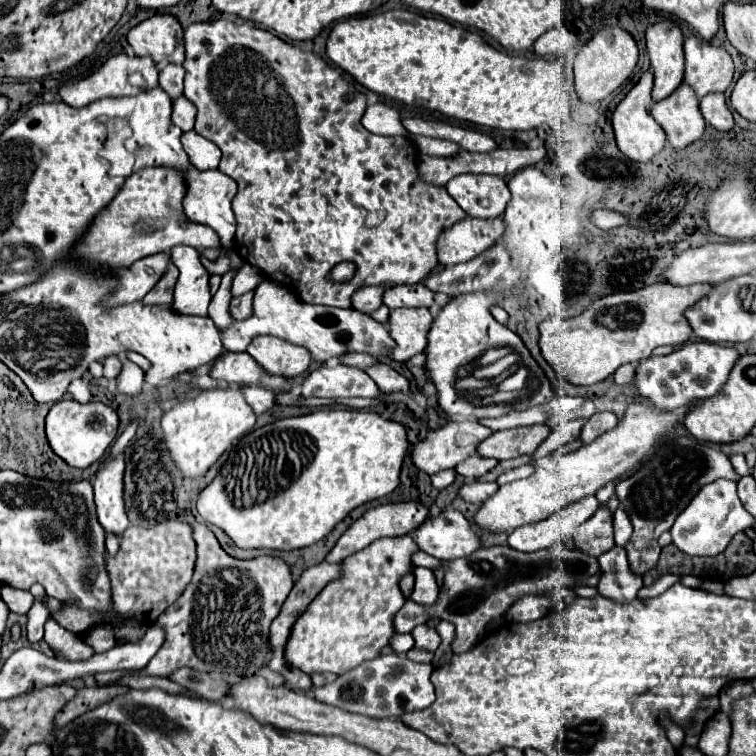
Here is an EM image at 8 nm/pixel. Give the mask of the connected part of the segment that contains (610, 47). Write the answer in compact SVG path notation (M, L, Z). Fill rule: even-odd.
M602 27L594 37L578 51L574 59L574 85L576 93L586 103L598 103L620 87L638 63L638 47L634 37L622 27Z

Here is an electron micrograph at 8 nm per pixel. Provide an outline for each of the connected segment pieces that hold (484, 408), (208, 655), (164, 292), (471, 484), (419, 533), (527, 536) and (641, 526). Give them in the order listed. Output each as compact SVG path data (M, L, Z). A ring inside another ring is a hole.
M466 293L466 295L458 295L454 297L454 301L450 301L446 307L440 309L440 315L434 319L430 331L428 331L428 345L426 345L426 373L432 379L432 383L438 389L438 405L442 407L442 411L446 415L464 415L468 419L482 419L482 417L500 417L512 409L526 409L532 405L540 405L546 403L554 397L554 389L550 385L550 381L544 377L544 373L538 367L532 367L532 377L536 377L540 381L538 391L520 401L520 403L502 403L502 405L472 405L468 399L464 399L458 391L456 391L456 373L460 367L474 363L482 353L486 353L490 347L514 347L514 351L522 357L524 365L532 365L536 363L528 349L524 347L522 339L512 333L506 325L498 323L492 315L490 315L490 307L494 303L498 303L498 299L504 299L510 295L500 295L500 293ZM538 371L538 373L536 373Z
M190 523L194 531L196 541L196 569L192 583L186 587L186 591L172 603L160 617L158 625L166 631L166 643L160 647L160 651L150 659L146 665L148 675L160 675L166 677L172 671L180 667L192 667L198 671L216 671L232 677L250 677L254 675L262 665L268 663L268 637L270 637L270 623L278 617L278 611L282 603L286 601L290 589L292 589L292 575L290 567L278 559L278 557L258 557L250 561L240 561L220 547L212 531L202 523Z
M168 263L166 267L166 273L162 275L162 279L156 283L156 287L142 299L142 303L148 303L148 305L160 305L160 307L166 307L166 309L172 309L172 293L174 293L174 285L178 281L178 269Z
M464 481L464 485L458 489L458 495L464 499L464 501L470 501L470 503L482 503L484 499L488 499L490 495L494 495L498 489L496 483L488 483L488 481Z
M450 507L432 519L428 517L422 527L416 527L410 535L420 551L442 561L466 557L480 549L480 537L472 523L460 511Z
M588 495L578 503L570 503L570 507L562 507L562 511L556 511L550 519L514 529L508 535L508 545L524 553L548 549L556 541L564 541L572 533L572 529L590 519L596 509L598 499L594 495Z
M668 437L634 475L618 483L616 495L620 499L620 507L628 511L634 525L634 537L630 539L630 543L626 543L628 563L634 573L644 575L646 565L648 571L656 567L656 561L660 557L656 539L660 537L660 533L670 531L672 523L686 509L690 499L694 499L694 495L714 479L730 479L734 483L740 479L740 475L736 475L736 471L732 469L728 455L724 455L720 449L708 447L694 437Z

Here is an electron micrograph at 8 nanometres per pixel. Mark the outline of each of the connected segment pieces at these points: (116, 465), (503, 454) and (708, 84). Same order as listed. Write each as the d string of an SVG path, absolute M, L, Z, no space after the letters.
M124 453L110 459L94 477L94 501L100 525L114 535L122 535L130 525L124 511Z
M548 425L514 427L514 429L498 431L478 445L478 455L496 461L528 455L534 451L534 447L538 447L546 439L548 433L550 433Z
M687 37L684 57L684 81L698 97L704 97L706 93L724 93L732 83L734 63L726 49L702 43L700 37Z

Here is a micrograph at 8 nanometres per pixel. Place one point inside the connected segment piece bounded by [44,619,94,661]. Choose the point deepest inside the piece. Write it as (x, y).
(74, 649)

